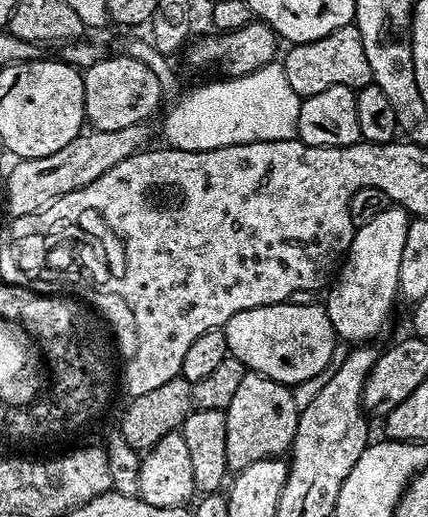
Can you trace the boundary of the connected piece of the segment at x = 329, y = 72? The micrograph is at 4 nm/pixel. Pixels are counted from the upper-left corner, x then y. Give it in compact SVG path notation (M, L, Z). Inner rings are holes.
M356 24L339 27L331 31L331 35L323 35L323 39L293 45L290 50L283 58L287 83L291 83L291 91L295 91L302 99L319 95L319 91L327 91L327 87L348 85L356 91L372 82L371 66L367 64L367 54L363 52L363 39Z

